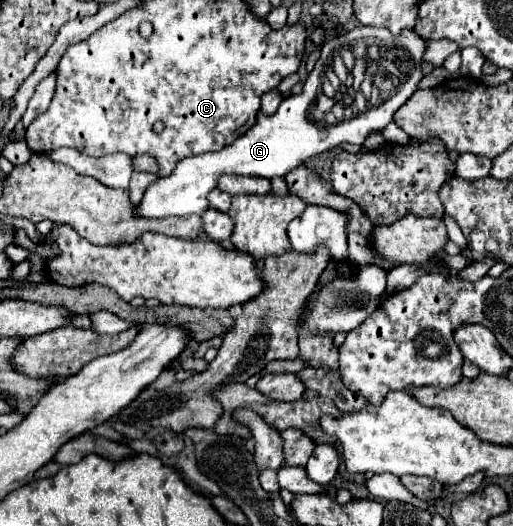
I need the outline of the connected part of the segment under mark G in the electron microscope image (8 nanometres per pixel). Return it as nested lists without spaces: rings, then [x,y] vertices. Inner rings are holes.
[[[359,25],[353,30],[347,32],[344,36],[334,37],[334,39],[326,39],[324,43],[322,43],[322,53],[320,53],[320,59],[316,61],[316,65],[314,65],[314,69],[312,69],[312,73],[308,75],[308,79],[304,83],[303,89],[301,93],[298,95],[290,95],[290,97],[286,97],[282,103],[280,103],[280,107],[278,107],[278,111],[274,113],[274,115],[264,115],[264,113],[258,113],[258,119],[256,119],[256,123],[254,123],[254,127],[250,129],[250,131],[246,131],[242,137],[238,137],[232,145],[228,145],[228,147],[224,147],[222,151],[216,151],[216,153],[202,153],[202,155],[198,155],[198,157],[190,157],[190,159],[186,159],[186,161],[180,161],[178,165],[176,165],[176,169],[170,173],[170,175],[166,175],[166,177],[158,177],[154,183],[150,183],[148,185],[148,189],[144,191],[144,195],[142,195],[142,199],[140,199],[140,203],[138,205],[134,205],[134,215],[136,217],[146,217],[146,219],[160,219],[160,217],[168,217],[168,215],[192,215],[192,213],[196,213],[196,215],[202,215],[206,209],[208,209],[208,201],[206,201],[206,193],[210,193],[214,187],[216,187],[216,181],[218,181],[218,177],[220,175],[226,175],[226,173],[234,173],[234,175],[258,175],[258,177],[266,177],[266,179],[272,179],[272,177],[284,177],[286,173],[290,173],[292,169],[296,169],[298,165],[302,165],[306,159],[310,159],[310,157],[314,157],[314,155],[318,155],[318,153],[322,153],[322,151],[328,151],[328,149],[334,149],[334,147],[338,147],[338,145],[342,145],[342,143],[358,143],[358,145],[362,145],[364,141],[366,141],[366,137],[370,137],[372,133],[378,133],[378,131],[382,131],[390,121],[392,121],[392,115],[396,113],[396,109],[400,109],[408,99],[410,99],[410,95],[418,89],[418,83],[420,83],[420,79],[424,77],[424,73],[422,73],[422,57],[424,57],[424,51],[426,51],[426,41],[422,39],[422,37],[418,37],[414,31],[410,31],[410,29],[402,29],[402,33],[400,33],[400,37],[398,37],[398,45],[404,49],[404,51],[408,51],[408,55],[410,55],[410,67],[408,67],[408,77],[404,77],[402,81],[400,81],[400,85],[398,85],[398,89],[396,89],[396,93],[390,97],[390,99],[386,99],[384,103],[380,103],[380,105],[366,105],[366,109],[364,111],[352,111],[348,105],[342,105],[342,103],[338,103],[338,105],[334,105],[330,111],[318,111],[318,103],[316,103],[316,99],[318,99],[318,93],[320,93],[321,81],[322,81],[322,73],[326,73],[326,63],[330,61],[330,57],[334,55],[334,51],[340,47],[340,45],[344,43],[352,43],[356,39],[362,39],[366,37],[366,35],[376,35],[376,33],[380,33],[380,31],[384,31],[386,29],[386,33],[390,33],[387,28],[384,27],[376,27],[376,26],[363,26]]]

